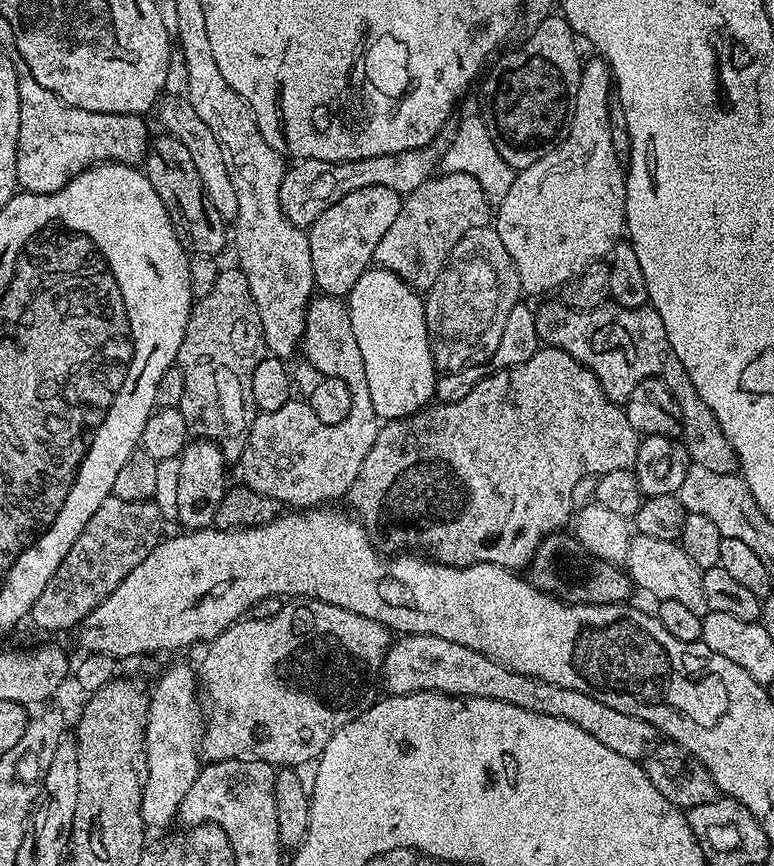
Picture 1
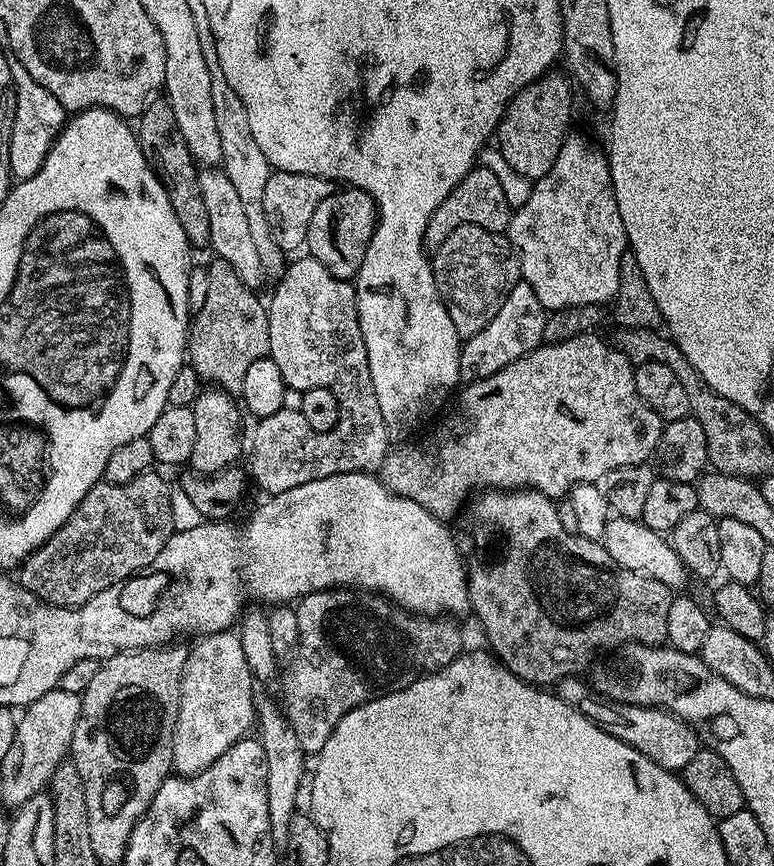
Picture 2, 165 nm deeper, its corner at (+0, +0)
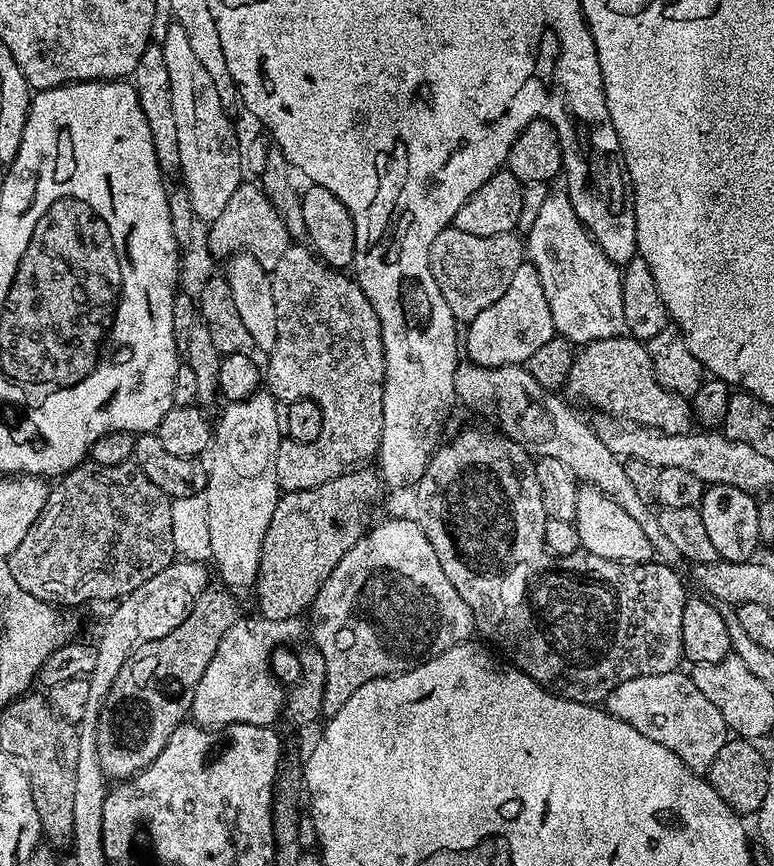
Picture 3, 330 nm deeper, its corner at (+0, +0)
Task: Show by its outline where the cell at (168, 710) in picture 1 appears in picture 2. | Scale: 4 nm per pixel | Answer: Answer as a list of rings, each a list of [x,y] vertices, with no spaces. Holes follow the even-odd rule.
[[[232,630],[212,632],[193,644],[196,645],[188,648],[186,666],[182,670],[182,694],[172,755],[173,769],[182,776],[196,776],[206,770],[206,766],[210,766],[214,758],[222,758],[234,742],[245,739],[257,723],[252,671],[242,654],[239,635]]]

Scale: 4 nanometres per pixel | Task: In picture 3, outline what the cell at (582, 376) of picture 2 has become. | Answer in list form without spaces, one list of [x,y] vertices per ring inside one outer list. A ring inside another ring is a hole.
[[[627,334],[583,345],[575,353],[566,392],[569,397],[577,396],[582,403],[605,412],[608,415],[605,417],[620,422],[657,428],[666,434],[686,434],[694,428],[691,403],[661,386],[658,378],[654,378],[654,366],[647,347]]]

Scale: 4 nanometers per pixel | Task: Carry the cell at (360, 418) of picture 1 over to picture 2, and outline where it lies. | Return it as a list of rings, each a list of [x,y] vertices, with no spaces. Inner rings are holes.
[[[304,254],[301,260],[296,260],[293,264],[291,261],[277,280],[280,281],[266,306],[267,332],[270,334],[269,356],[277,363],[284,384],[291,391],[328,388],[335,396],[339,396],[340,421],[338,426],[334,426],[334,430],[330,430],[332,436],[308,436],[308,440],[304,440],[304,460],[256,460],[256,471],[250,474],[251,479],[264,494],[275,494],[282,490],[294,490],[294,486],[302,486],[302,482],[326,478],[330,474],[379,473],[384,467],[384,458],[390,451],[390,433],[382,418],[382,410],[378,410],[378,398],[374,394],[373,379],[370,378],[366,344],[358,322],[355,283],[330,274],[330,270],[326,270],[326,266],[322,266],[322,262],[318,262],[310,254]]]

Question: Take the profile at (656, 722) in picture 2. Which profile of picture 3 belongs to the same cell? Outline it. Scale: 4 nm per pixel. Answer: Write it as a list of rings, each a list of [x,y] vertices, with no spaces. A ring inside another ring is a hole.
[[[684,670],[630,678],[630,682],[614,686],[607,698],[606,710],[626,722],[626,726],[634,726],[638,734],[646,734],[646,738],[658,742],[658,746],[666,746],[666,750],[678,754],[688,771],[697,774],[707,774],[710,762],[714,762],[718,750],[730,739],[726,718],[722,718]]]

